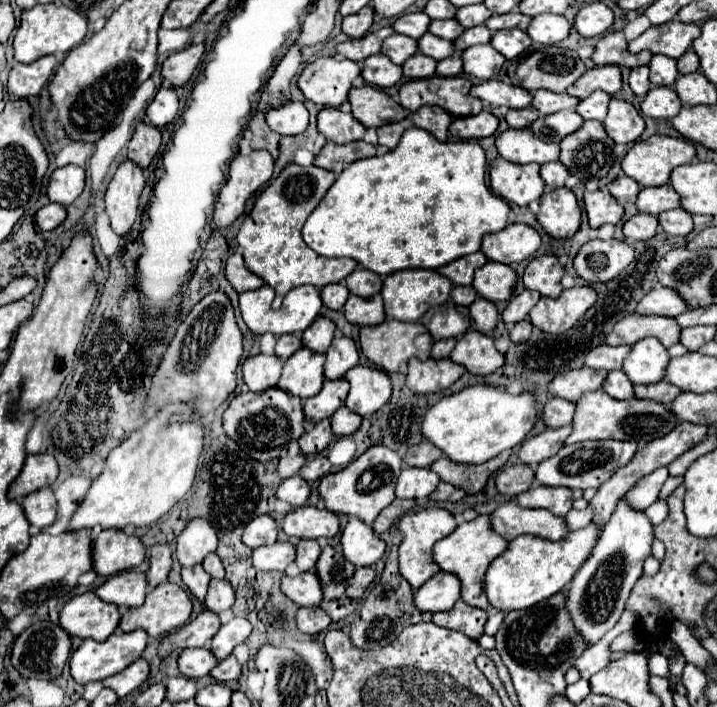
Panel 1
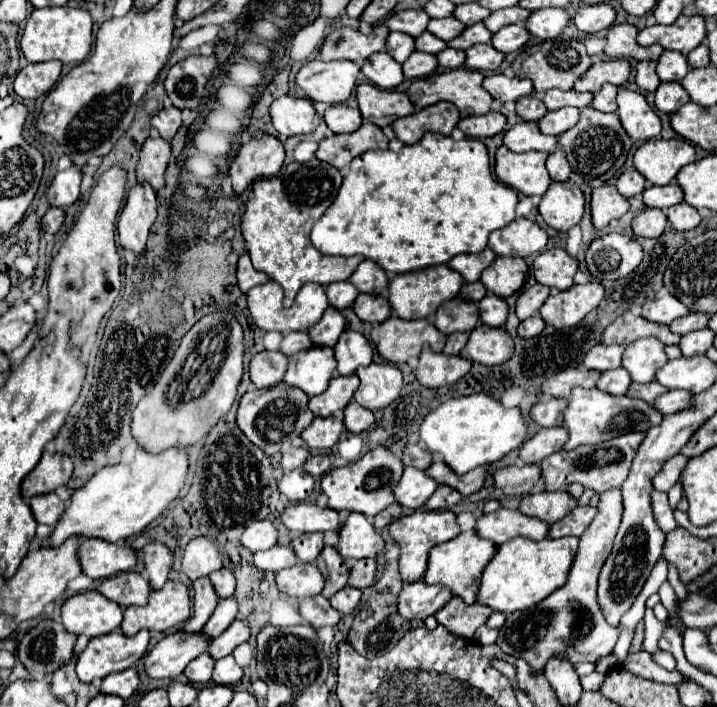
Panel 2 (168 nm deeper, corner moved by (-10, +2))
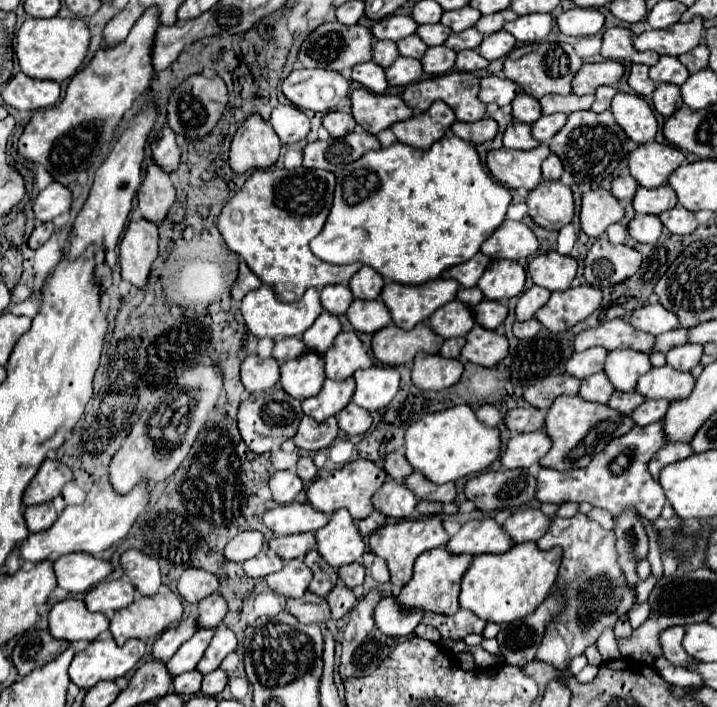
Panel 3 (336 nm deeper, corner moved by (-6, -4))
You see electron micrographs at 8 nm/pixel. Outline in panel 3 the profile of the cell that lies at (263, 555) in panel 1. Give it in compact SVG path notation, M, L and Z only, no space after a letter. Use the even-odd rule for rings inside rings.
M260 553L254 559L244 561L246 575L254 579L264 579L274 571L280 571L282 567L284 567L284 559L280 559L278 555L266 555L266 553Z

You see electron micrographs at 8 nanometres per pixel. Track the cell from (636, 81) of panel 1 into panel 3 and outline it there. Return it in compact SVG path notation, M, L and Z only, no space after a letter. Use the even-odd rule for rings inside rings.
M632 65L628 85L642 97L650 97L656 89L656 83L648 77L648 65Z

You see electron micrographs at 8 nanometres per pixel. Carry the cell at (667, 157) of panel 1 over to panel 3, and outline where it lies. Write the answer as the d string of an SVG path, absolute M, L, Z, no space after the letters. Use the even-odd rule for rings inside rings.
M644 143L630 153L630 175L648 189L660 187L668 181L670 173L684 163L684 153L672 145Z

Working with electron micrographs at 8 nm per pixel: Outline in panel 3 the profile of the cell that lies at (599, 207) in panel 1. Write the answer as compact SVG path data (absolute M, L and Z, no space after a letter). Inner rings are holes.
M598 189L584 193L580 223L582 231L588 237L600 237L608 229L608 225L618 223L622 217L624 217L624 207L608 191Z

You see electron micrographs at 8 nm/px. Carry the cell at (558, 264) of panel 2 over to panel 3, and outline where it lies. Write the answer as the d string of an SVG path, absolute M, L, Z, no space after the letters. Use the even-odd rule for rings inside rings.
M556 251L540 253L530 261L528 273L536 285L548 291L566 291L576 277L576 259Z

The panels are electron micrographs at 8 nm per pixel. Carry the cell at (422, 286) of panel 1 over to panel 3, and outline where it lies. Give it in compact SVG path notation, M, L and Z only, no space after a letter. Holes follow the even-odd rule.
M434 279L422 285L400 285L388 283L382 289L380 299L390 309L392 321L402 329L412 329L426 321L438 307L446 305L456 297L458 281Z

